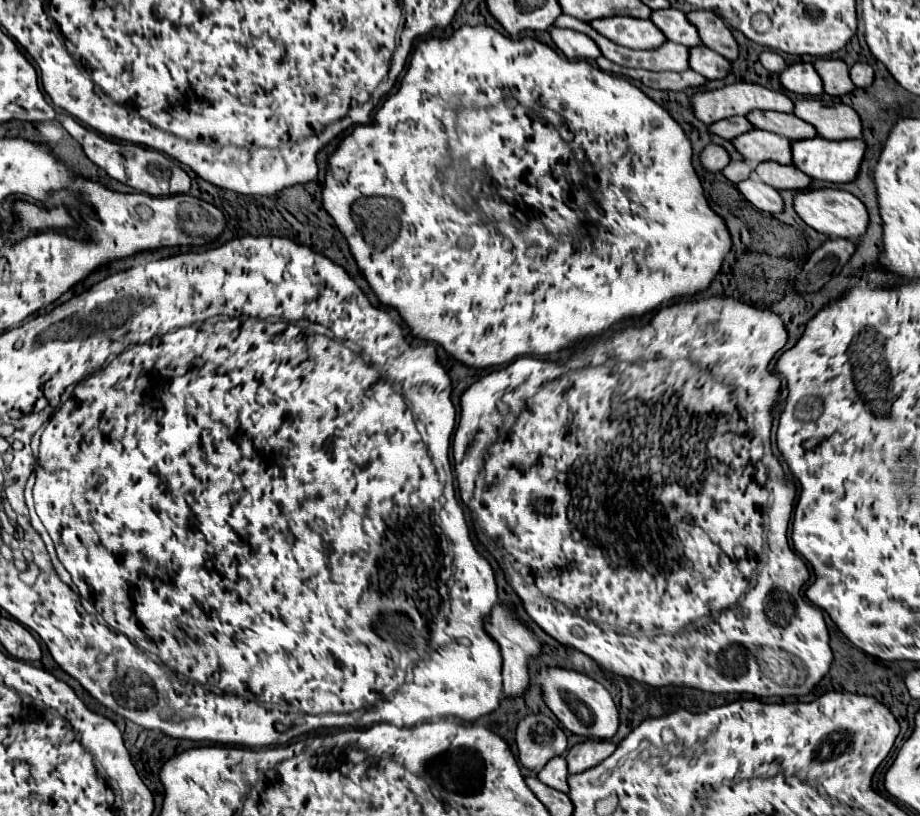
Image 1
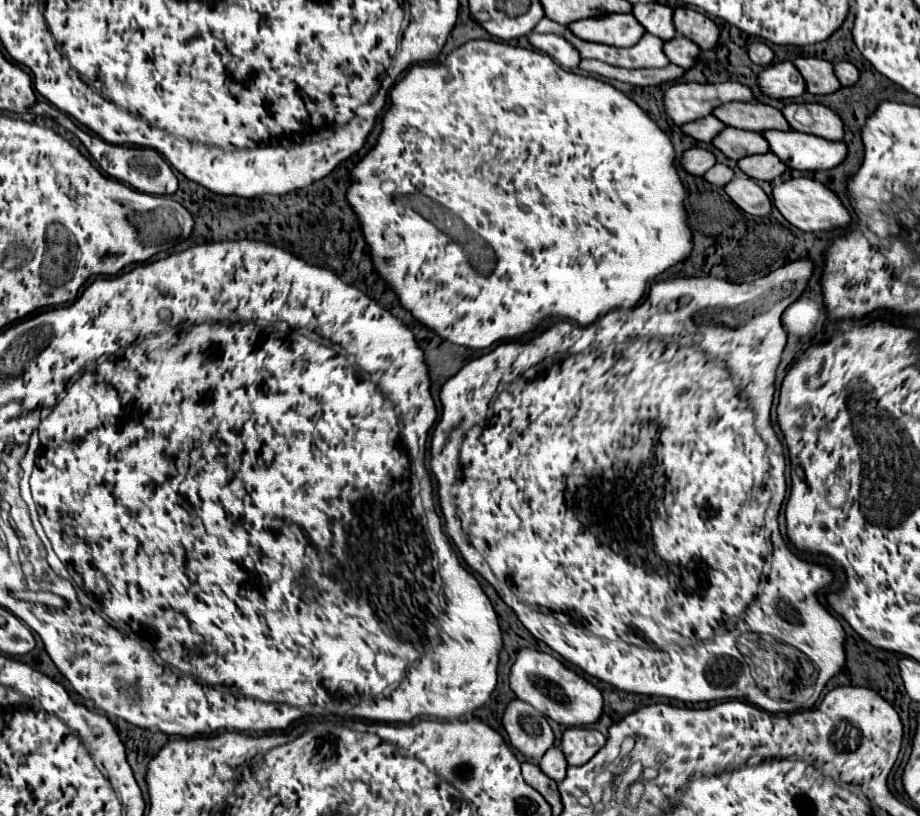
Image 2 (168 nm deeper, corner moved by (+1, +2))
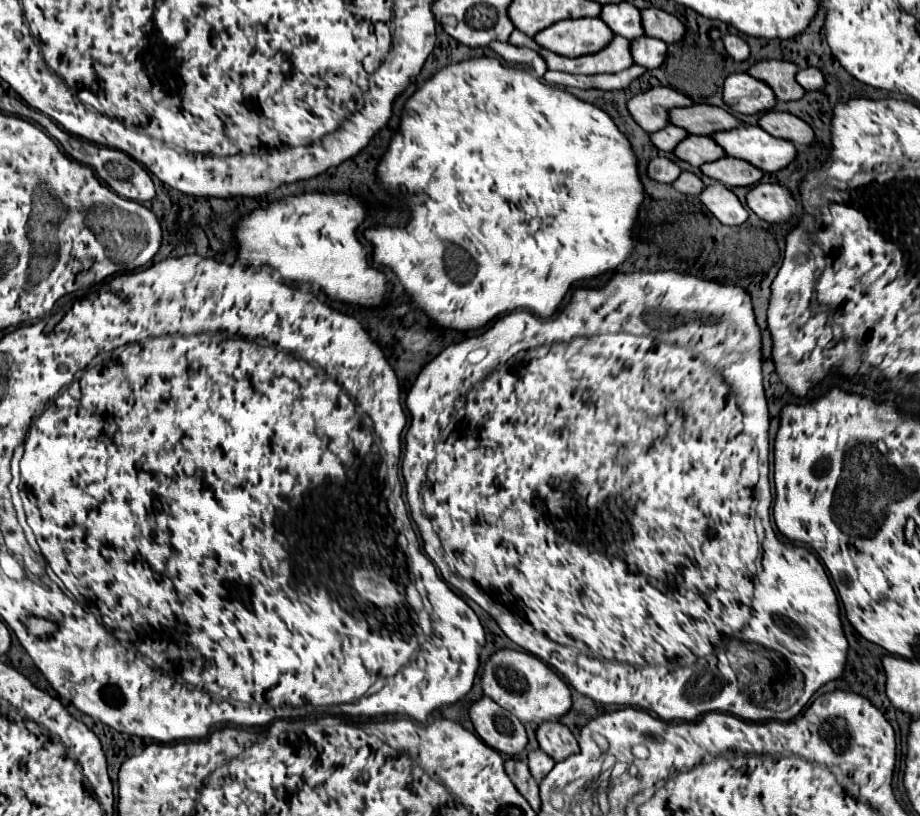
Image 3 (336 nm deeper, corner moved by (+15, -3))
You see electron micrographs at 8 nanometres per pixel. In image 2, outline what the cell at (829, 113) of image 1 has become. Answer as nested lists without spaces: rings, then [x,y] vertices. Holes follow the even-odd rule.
[[[788,103],[782,115],[794,131],[812,133],[828,141],[842,141],[844,137],[842,119],[820,103]]]

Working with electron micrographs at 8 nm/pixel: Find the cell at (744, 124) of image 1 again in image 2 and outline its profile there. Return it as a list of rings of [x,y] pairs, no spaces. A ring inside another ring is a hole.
[[[708,115],[708,117],[702,117],[698,121],[692,121],[692,123],[684,123],[680,129],[684,135],[696,139],[696,141],[702,141],[702,143],[708,143],[712,141],[720,131],[722,131],[722,123],[718,119],[714,119],[714,115]]]

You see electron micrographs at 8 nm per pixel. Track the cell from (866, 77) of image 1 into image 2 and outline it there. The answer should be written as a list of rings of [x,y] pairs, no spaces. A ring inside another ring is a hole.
[[[846,61],[834,63],[834,75],[836,75],[836,79],[838,79],[844,87],[846,87],[846,85],[854,85],[854,83],[858,81],[858,77],[860,77],[858,69],[856,69],[852,63],[846,63]]]

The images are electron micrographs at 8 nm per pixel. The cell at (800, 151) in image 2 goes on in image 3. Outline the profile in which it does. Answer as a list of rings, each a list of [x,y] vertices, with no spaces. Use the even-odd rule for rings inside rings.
[[[740,126],[712,136],[728,156],[742,158],[764,172],[778,172],[786,168],[796,156],[796,144],[768,136],[760,126]]]

